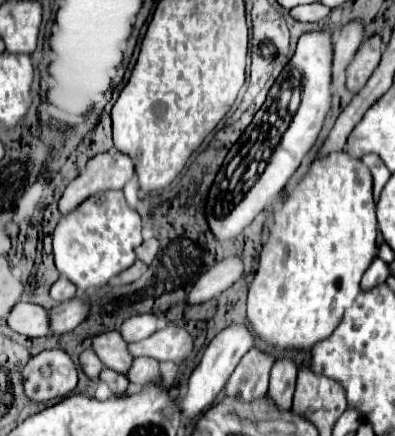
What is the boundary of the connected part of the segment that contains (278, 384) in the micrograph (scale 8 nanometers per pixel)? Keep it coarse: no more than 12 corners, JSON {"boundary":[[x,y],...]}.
{"boundary":[[294,360],[272,366],[268,394],[280,408],[292,406]]}

